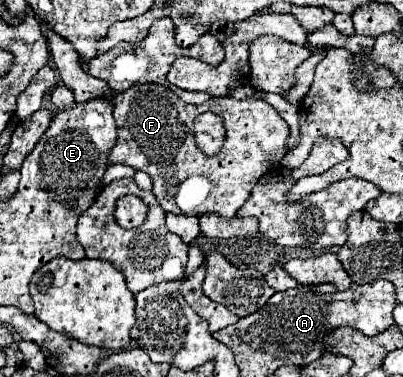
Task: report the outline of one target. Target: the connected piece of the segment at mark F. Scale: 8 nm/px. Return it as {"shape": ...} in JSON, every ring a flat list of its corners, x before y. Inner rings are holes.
{"shape":[[142,84,116,94,114,120,118,126,118,144,110,150,110,162,148,172,158,204,172,214,202,216,212,212,232,218,248,200,254,184,270,170,272,162,278,164,286,154,288,124,260,98,236,100,222,96,194,106,182,102,166,86],[204,112,222,116,226,128,224,144,213,156,200,152,194,140,194,118]]}

